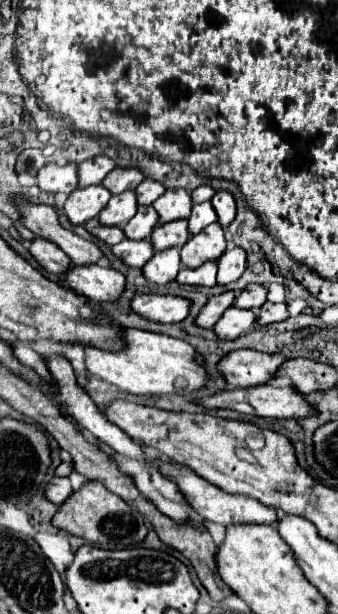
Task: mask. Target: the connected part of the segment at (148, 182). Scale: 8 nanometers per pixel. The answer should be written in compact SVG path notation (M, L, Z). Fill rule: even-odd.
M143 179L143 183L135 189L137 193L137 203L139 205L151 205L157 197L161 197L161 193L165 191L163 183L155 181L155 179Z

